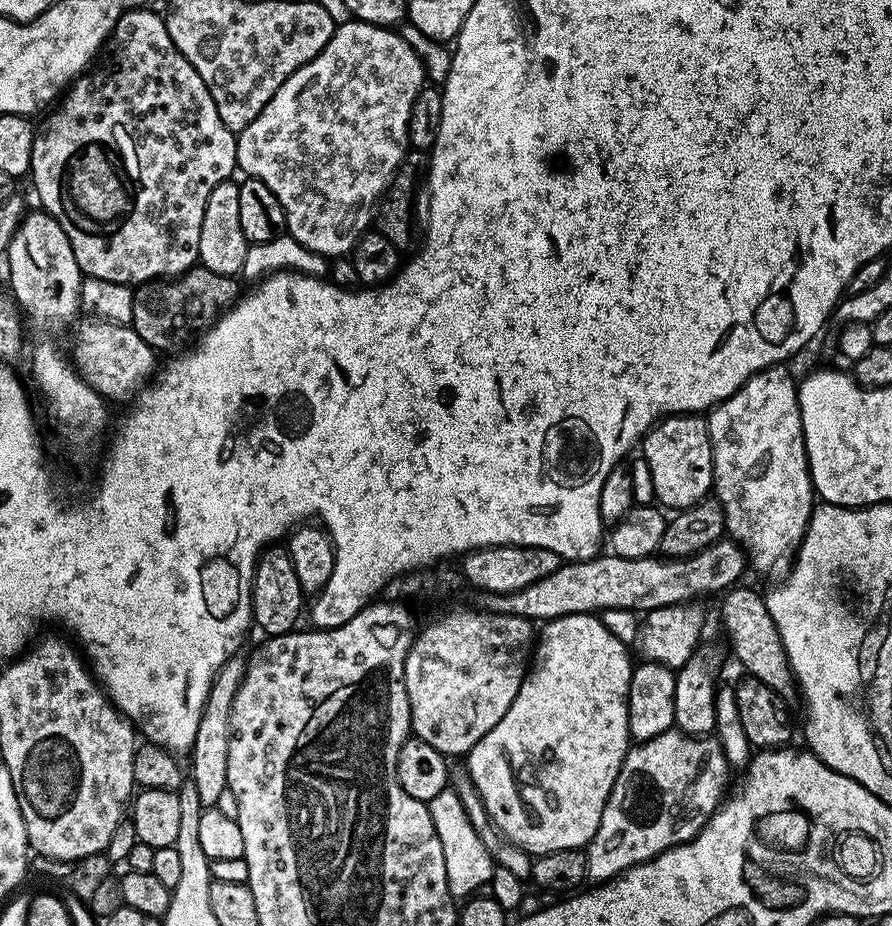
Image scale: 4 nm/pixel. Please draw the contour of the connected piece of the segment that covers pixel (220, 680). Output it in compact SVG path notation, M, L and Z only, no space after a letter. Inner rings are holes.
M239 655L231 656L218 670L214 682L210 686L210 694L206 698L206 706L202 714L202 722L198 722L198 734L194 734L194 746L190 749L190 782L198 786L198 798L205 808L214 808L222 790L228 788L226 778L226 754L228 753L228 727L230 726L230 710L234 706L234 694L238 694L238 686L242 686L245 661Z

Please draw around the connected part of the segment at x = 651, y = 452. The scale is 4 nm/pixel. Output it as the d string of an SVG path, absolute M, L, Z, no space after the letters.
M677 414L663 417L659 423L647 429L642 441L643 448L642 459L650 466L656 500L665 509L689 508L713 491L712 439L708 433L707 419L703 415Z

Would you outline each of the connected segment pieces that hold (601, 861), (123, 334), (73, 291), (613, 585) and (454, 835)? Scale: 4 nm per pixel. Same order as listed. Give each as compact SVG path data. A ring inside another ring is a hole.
M673 730L633 743L624 756L618 778L610 790L610 798L602 810L602 822L598 822L594 838L586 845L588 880L613 880L628 868L652 860L667 848L693 840L725 799L724 783L728 780L728 772L730 765L726 754L720 741L712 734L690 736L686 732Z
M95 318L82 320L75 325L72 352L70 348L70 359L76 371L93 390L109 401L131 401L153 379L158 368L157 353L138 338L131 324L115 324L112 320Z
M35 211L25 215L6 253L8 280L12 283L10 292L20 312L29 321L32 319L38 327L48 332L60 332L68 323L71 325L77 319L76 312L81 311L82 273L74 258L70 238L66 238L66 230L62 230L50 213Z
M731 538L716 540L698 554L687 558L656 559L655 555L646 558L622 558L615 554L601 554L595 556L593 560L564 562L561 563L558 570L554 570L554 574L546 574L546 578L538 578L538 582L534 582L517 592L502 594L501 596L481 595L479 607L490 612L521 616L533 622L547 622L556 620L559 616L582 614L583 612L600 614L606 608L630 608L637 614L643 614L655 608L669 608L675 604L696 602L701 599L699 596L714 595L713 597L715 597L733 587L739 581L736 579L743 574L744 568L746 569L745 549L741 548Z
M449 786L427 801L430 818L434 822L434 830L438 830L438 842L442 842L442 858L446 858L446 882L448 890L456 898L468 898L479 893L480 888L489 883L494 871L494 861L475 833L474 827L467 818L462 801L455 790Z

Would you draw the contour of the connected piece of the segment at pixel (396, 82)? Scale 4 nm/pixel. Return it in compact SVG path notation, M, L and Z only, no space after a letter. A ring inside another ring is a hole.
M349 19L347 23L341 23L337 27L330 42L326 42L323 50L309 64L303 64L297 72L290 74L286 82L282 82L282 86L278 86L274 98L266 102L258 118L254 118L254 122L243 128L236 138L236 163L239 171L241 173L244 171L245 177L261 180L276 195L284 211L287 235L325 258L347 257L356 247L356 243L364 237L364 233L373 227L374 209L388 185L392 183L392 175L400 169L400 161L409 151L408 123L411 120L412 107L420 92L426 87L424 64L420 61L419 54L399 36L399 31L379 28L361 20Z

